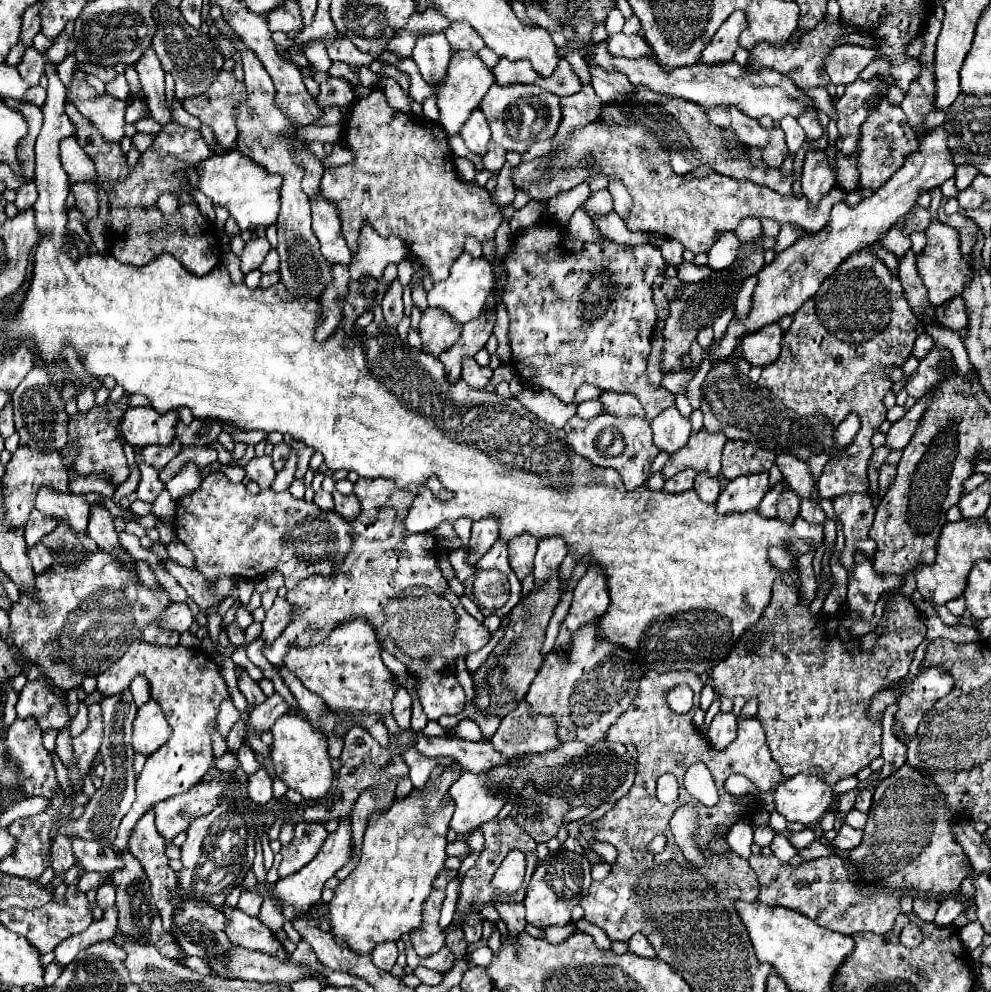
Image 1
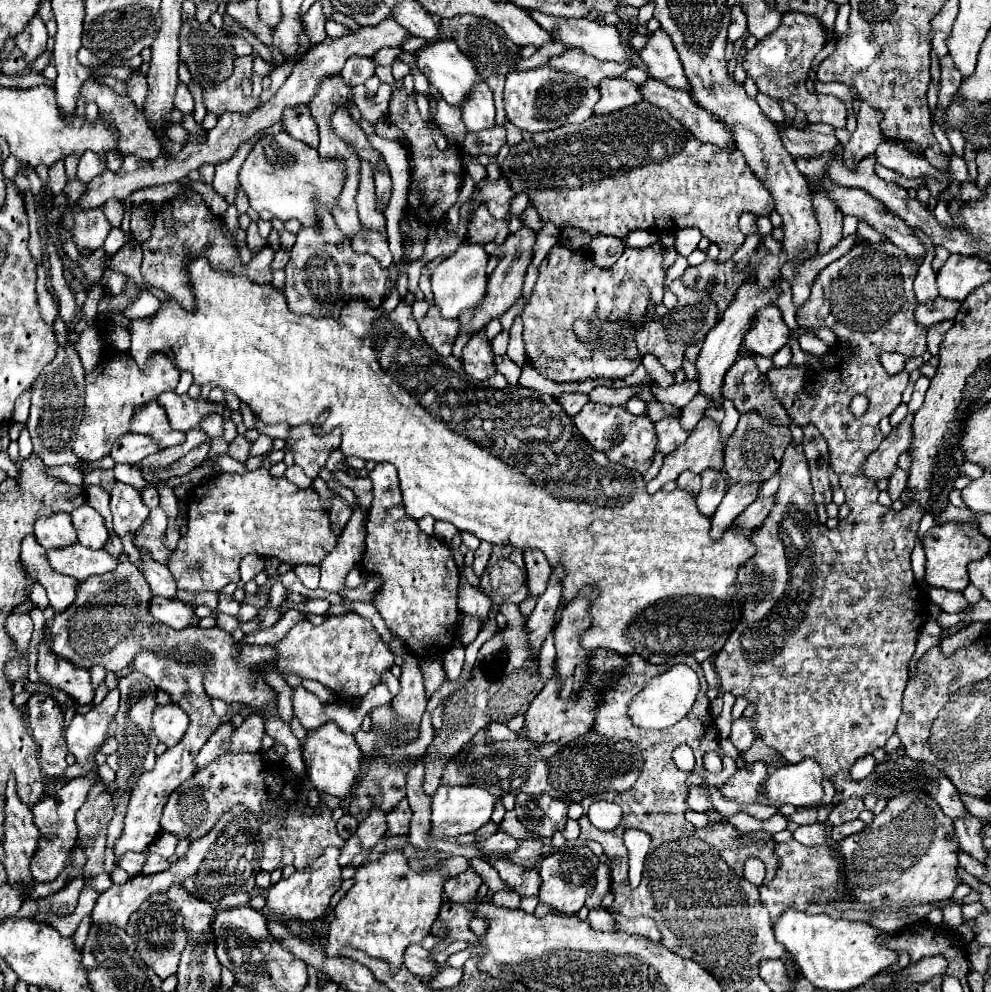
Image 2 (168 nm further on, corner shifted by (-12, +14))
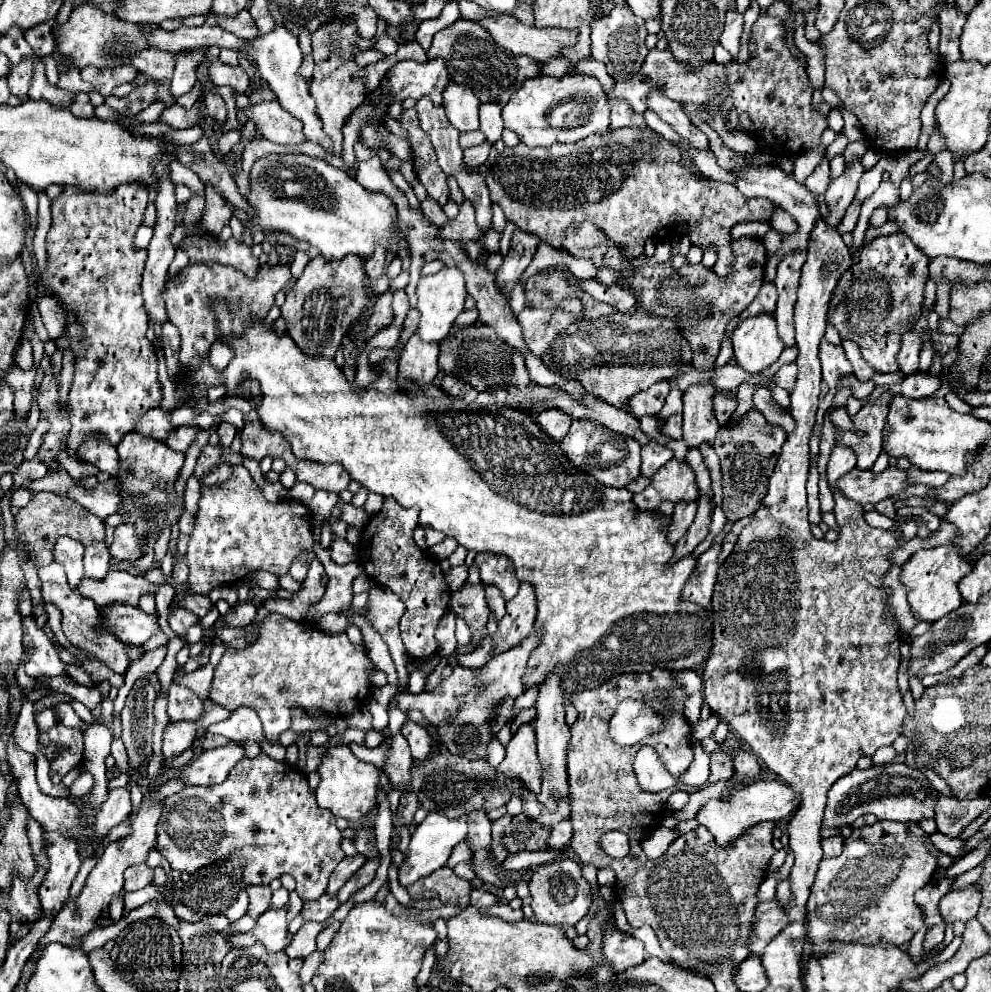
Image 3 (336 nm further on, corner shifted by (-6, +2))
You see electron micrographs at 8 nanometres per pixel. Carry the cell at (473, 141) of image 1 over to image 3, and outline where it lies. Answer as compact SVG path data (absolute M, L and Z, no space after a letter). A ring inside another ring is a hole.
M450 81L446 85L442 97L444 97L442 105L446 109L446 117L458 131L476 131L478 129L480 101L478 101L478 97L474 97L472 89Z

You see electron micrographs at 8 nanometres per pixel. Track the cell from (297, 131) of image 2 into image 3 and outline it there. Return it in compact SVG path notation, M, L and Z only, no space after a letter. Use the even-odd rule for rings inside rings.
M246 93L234 95L236 107L246 111L246 117L254 121L258 131L264 139L280 145L298 145L304 143L306 137L298 121L290 119L288 113L278 105L278 101L264 101L264 103L250 103Z

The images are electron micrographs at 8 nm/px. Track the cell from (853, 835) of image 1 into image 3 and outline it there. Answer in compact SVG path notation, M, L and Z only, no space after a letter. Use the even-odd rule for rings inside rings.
M834 835L828 839L822 839L822 849L824 849L824 857L838 857L842 853L842 837Z

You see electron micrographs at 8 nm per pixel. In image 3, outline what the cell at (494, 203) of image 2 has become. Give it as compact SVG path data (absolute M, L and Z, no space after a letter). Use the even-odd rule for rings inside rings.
M464 201L460 205L460 213L456 219L450 219L444 223L444 239L452 241L476 241L482 235L474 221L474 209Z

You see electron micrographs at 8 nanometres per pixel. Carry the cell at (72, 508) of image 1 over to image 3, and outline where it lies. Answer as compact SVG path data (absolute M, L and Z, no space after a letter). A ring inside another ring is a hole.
M104 543L86 545L84 569L86 569L88 579L102 581L108 575L108 561L110 561L110 551L108 551L108 547Z

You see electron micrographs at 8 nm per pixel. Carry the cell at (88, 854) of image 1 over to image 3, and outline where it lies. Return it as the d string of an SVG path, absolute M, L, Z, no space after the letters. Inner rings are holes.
M142 863L142 865L126 869L124 879L126 879L124 891L138 891L138 889L142 889L154 881L154 871L146 863Z

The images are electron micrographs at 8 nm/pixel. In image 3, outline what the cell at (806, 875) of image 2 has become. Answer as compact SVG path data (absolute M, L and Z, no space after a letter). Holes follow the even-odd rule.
M768 901L768 903L760 903L756 907L756 917L754 917L754 931L750 935L750 953L754 955L762 955L764 947L778 935L778 931L782 931L788 925L788 917L784 913L784 909L780 907L780 903Z

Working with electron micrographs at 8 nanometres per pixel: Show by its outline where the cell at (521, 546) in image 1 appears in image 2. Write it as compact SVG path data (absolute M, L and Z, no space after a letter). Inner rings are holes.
M526 549L524 563L526 563L526 575L528 575L528 583L526 583L528 593L538 597L546 589L546 583L550 577L550 563L540 549Z

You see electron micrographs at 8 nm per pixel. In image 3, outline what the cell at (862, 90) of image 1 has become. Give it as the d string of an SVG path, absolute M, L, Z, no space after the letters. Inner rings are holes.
M856 159L850 167L846 167L846 171L838 179L834 179L830 183L830 189L826 191L828 215L824 217L824 223L828 227L836 227L842 221L846 209L854 201L854 195L856 195L856 189L858 189L858 181L860 181L862 173L864 173L862 161Z

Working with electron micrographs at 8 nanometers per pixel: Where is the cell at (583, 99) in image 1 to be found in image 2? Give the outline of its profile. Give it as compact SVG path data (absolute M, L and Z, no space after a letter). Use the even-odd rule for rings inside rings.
M602 79L598 91L600 91L600 99L594 107L594 115L614 113L628 105L636 105L642 99L636 83L626 79Z

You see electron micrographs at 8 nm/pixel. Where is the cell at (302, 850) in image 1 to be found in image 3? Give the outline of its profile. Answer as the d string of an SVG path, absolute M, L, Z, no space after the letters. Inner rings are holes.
M260 753L254 759L240 759L232 767L228 779L220 785L212 785L206 789L184 787L180 793L166 797L158 821L156 849L170 861L174 871L188 875L196 873L202 867L224 863L228 857L236 855L244 861L242 881L246 885L268 885L272 879L288 873L296 879L296 893L300 895L300 899L312 901L326 891L330 873L346 857L340 843L342 833L336 827L336 817L318 807L314 791L310 793L306 775L286 761L274 761L268 755Z

